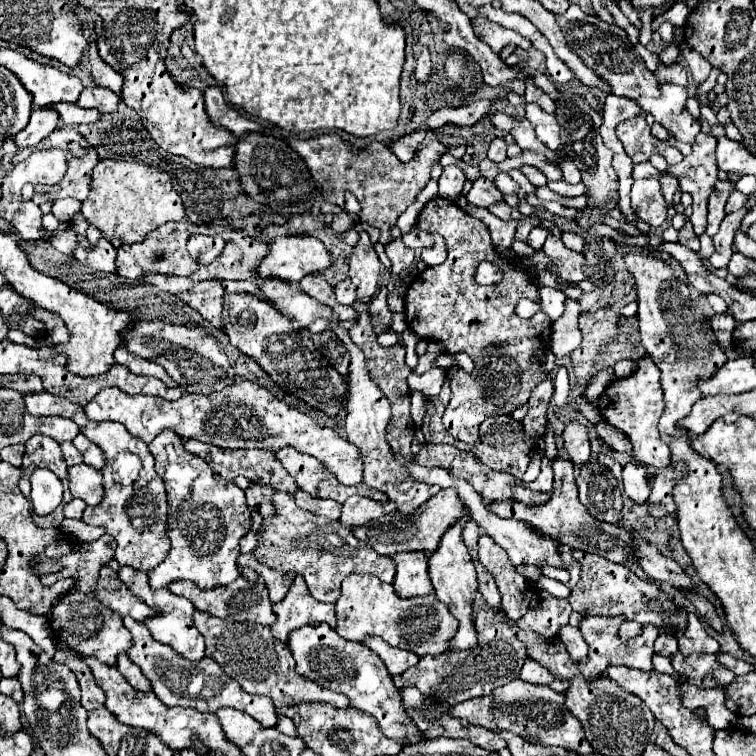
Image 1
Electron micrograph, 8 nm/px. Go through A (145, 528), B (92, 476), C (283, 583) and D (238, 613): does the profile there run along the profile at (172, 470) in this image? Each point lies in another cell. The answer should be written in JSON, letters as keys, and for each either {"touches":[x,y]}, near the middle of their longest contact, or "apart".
{"A":{"touches":[157,474]},"B":"apart","C":{"touches":[237,561]},"D":{"touches":[203,588]}}

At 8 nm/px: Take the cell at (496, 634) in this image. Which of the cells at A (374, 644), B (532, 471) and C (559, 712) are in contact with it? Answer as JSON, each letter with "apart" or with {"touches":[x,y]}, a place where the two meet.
{"A":{"touches":[408,668]},"B":"apart","C":{"touches":[487,694]}}

